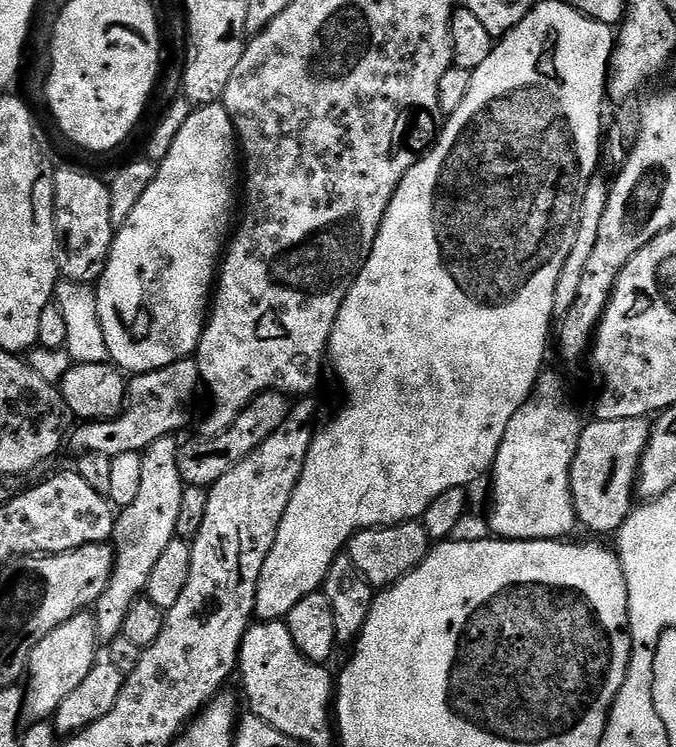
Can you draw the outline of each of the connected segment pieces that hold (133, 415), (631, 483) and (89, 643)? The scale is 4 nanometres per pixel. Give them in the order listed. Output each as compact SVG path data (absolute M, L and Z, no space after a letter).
M192 358L175 360L165 368L133 375L128 385L128 405L124 413L113 420L81 423L80 429L70 436L73 453L93 452L110 457L131 452L143 453L145 448L158 442L158 438L180 434L196 412L200 392L202 396L200 365Z
M643 416L617 420L593 419L585 423L570 470L576 518L592 532L619 532L634 507L632 495L638 492L640 463L648 449L653 425Z
M91 611L80 612L70 622L62 622L58 630L50 630L28 659L28 670L26 673L26 685L23 689L24 707L22 716L28 722L48 722L55 717L58 706L66 702L66 698L77 688L90 674L90 670L98 662L96 656L96 617Z

